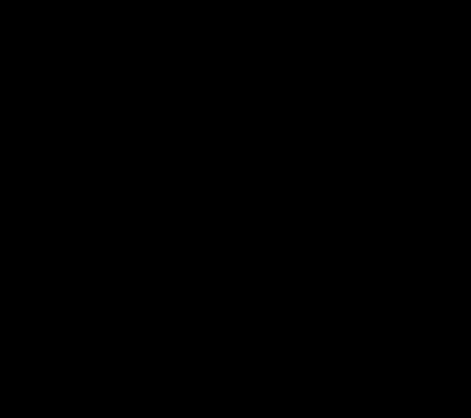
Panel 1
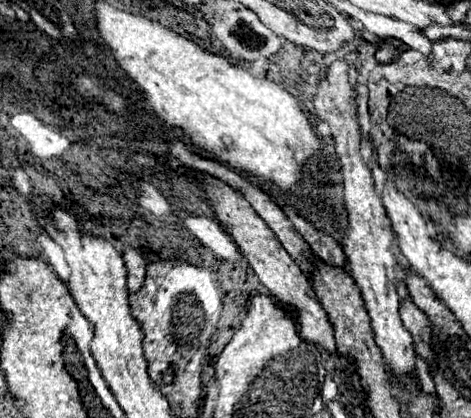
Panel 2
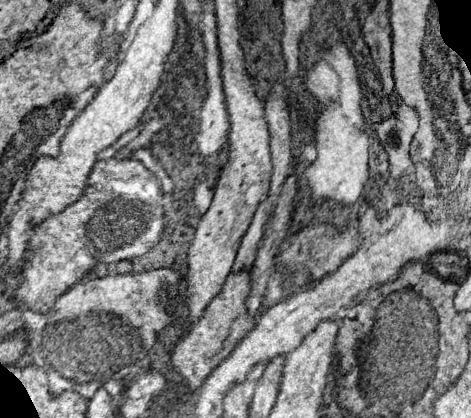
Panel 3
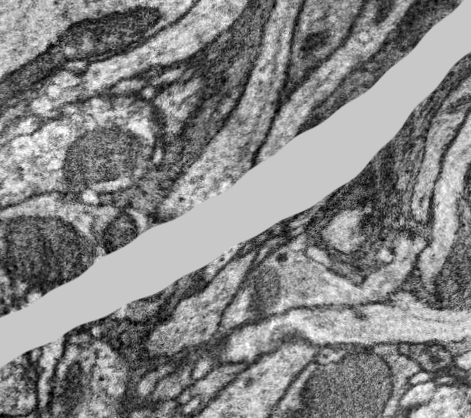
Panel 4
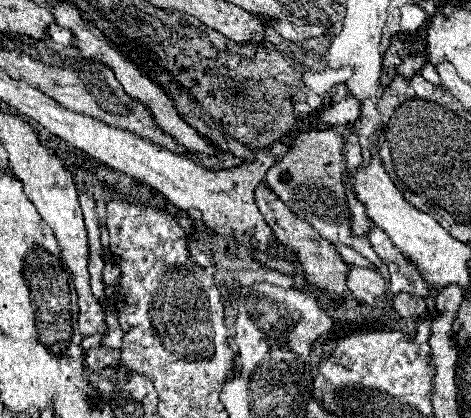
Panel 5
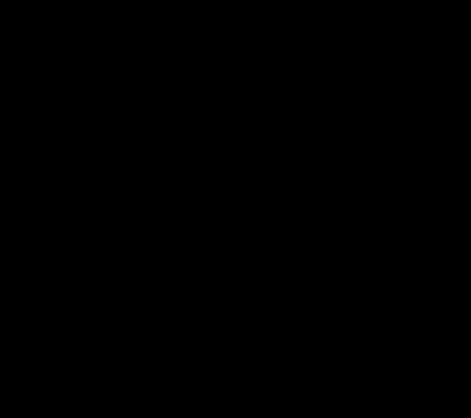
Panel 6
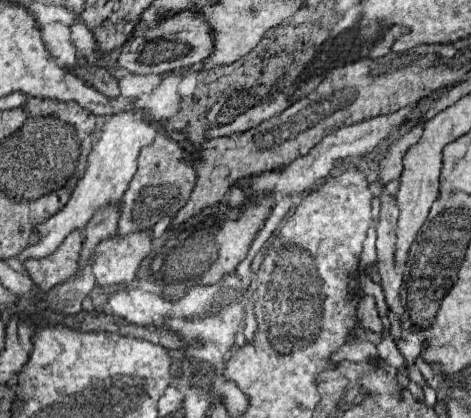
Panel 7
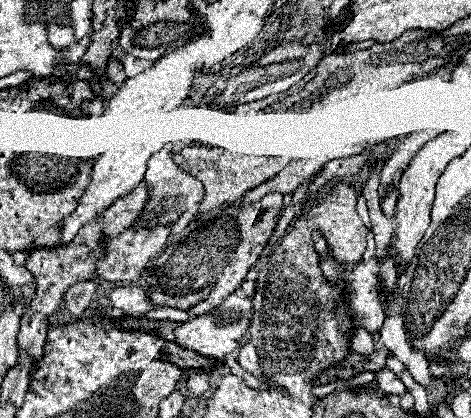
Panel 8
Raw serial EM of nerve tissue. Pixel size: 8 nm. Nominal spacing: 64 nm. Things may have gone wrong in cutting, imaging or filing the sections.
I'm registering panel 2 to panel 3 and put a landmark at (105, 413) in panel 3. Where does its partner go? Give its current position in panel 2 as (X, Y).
(343, 412)

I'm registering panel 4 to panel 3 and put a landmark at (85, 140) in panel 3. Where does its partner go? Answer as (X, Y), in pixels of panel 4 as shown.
(118, 72)

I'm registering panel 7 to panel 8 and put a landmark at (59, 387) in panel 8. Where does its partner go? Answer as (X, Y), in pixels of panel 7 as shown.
(50, 379)

